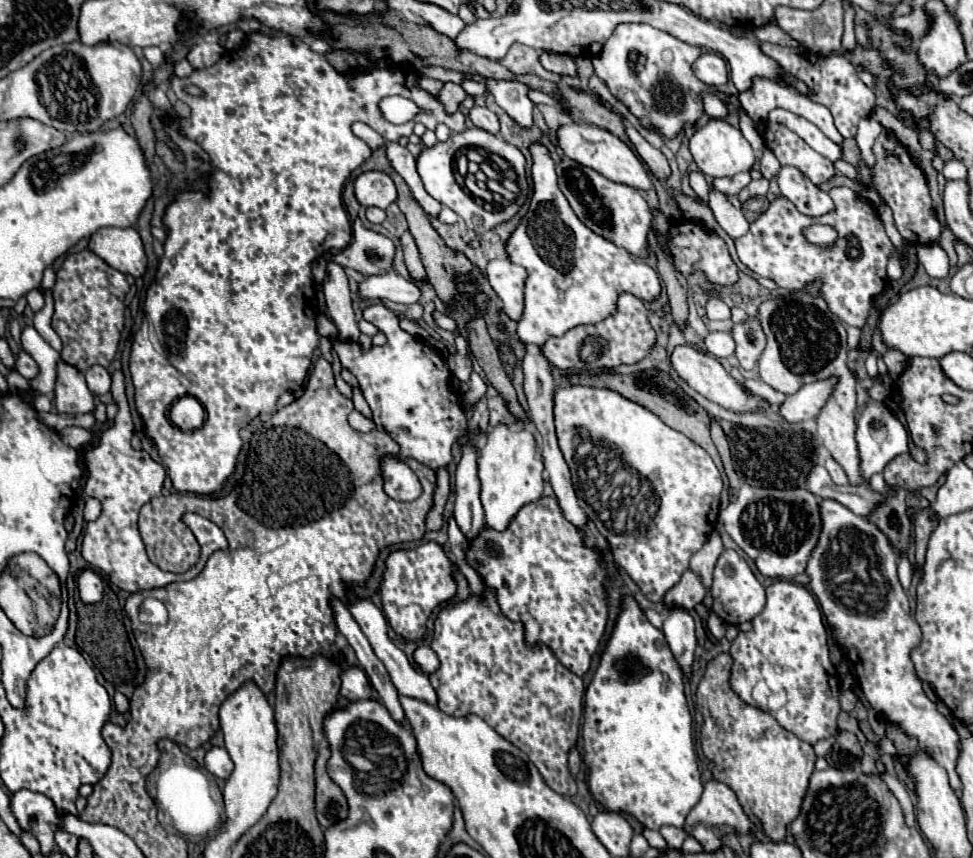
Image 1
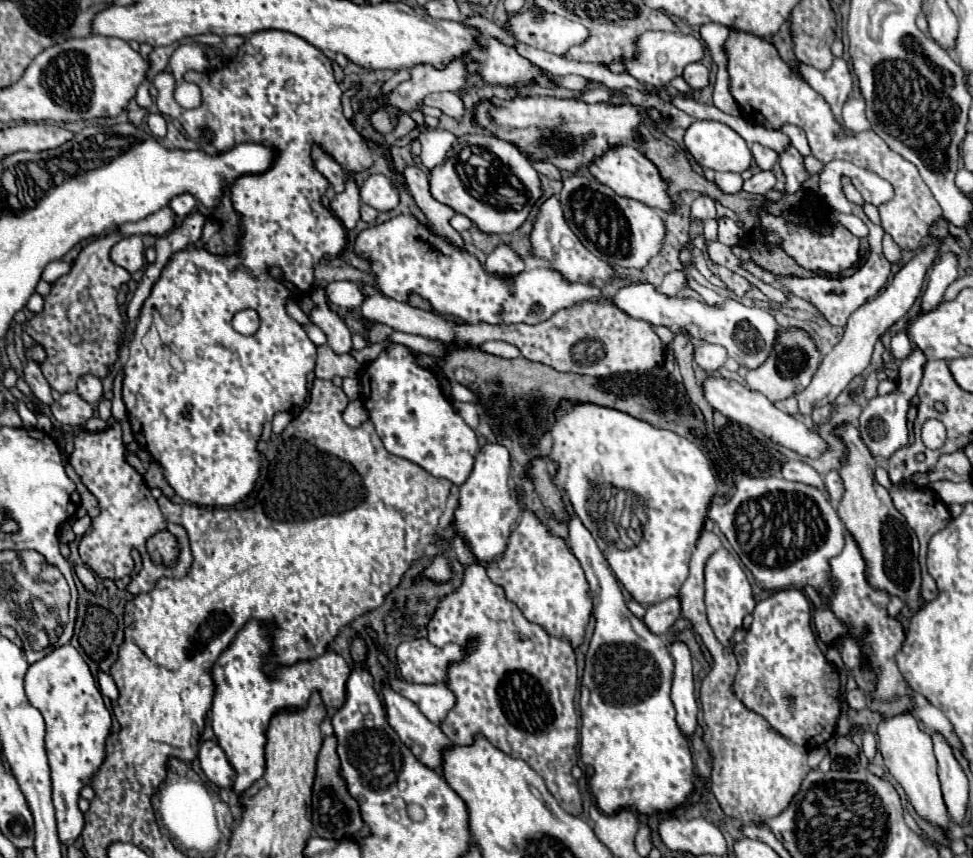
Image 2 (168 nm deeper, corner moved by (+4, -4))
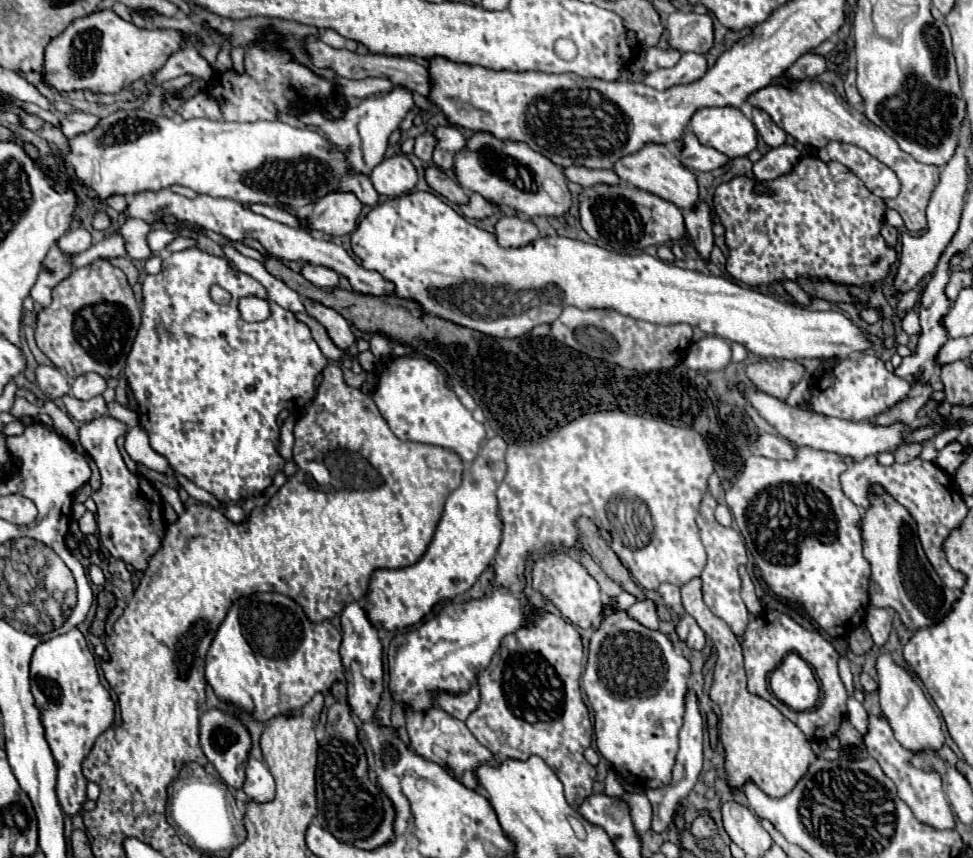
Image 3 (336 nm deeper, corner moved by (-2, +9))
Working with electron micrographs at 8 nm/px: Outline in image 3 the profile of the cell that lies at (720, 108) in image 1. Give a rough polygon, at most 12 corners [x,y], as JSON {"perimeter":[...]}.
{"perimeter":[[648,48],[644,72],[672,68],[680,60],[676,50]]}

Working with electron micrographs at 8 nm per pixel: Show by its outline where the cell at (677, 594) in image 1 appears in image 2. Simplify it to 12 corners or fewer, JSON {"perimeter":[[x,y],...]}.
{"perimeter":[[678,599],[650,605],[644,625],[664,635],[680,617]]}

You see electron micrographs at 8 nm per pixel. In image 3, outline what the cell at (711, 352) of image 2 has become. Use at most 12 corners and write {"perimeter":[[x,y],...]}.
{"perimeter":[[720,336],[694,342],[684,358],[692,370],[720,370],[730,342]]}

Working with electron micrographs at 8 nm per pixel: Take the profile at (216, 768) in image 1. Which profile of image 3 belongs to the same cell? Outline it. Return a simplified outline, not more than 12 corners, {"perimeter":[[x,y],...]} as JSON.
{"perimeter":[[230,714],[200,716],[200,744],[228,786],[242,788],[248,730]]}

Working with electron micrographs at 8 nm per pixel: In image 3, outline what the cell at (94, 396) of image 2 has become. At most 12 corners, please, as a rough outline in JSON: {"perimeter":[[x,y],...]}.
{"perimeter":[[82,374],[72,384],[72,394],[90,400],[106,390],[100,374]]}

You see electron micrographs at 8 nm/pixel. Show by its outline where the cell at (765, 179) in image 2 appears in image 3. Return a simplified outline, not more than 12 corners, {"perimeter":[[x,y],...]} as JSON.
{"perimeter":[[794,146],[772,148],[752,172],[760,182],[776,180],[800,160]]}

